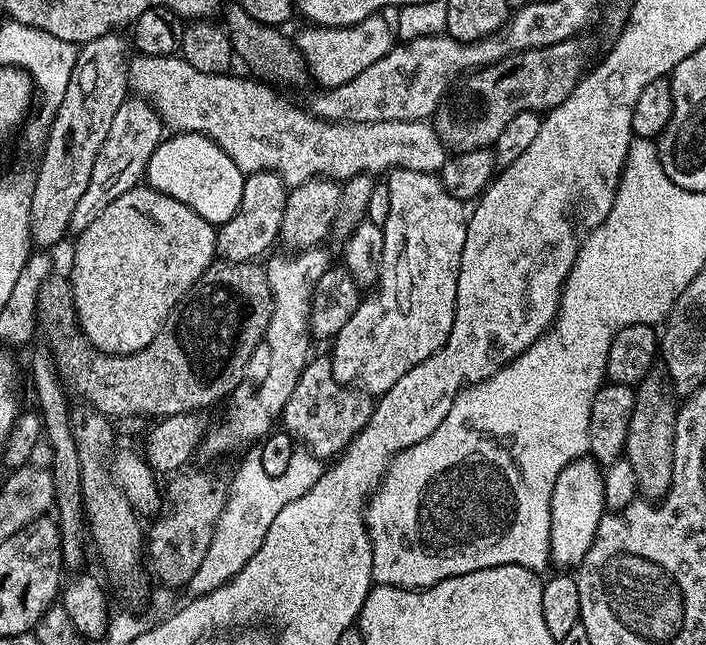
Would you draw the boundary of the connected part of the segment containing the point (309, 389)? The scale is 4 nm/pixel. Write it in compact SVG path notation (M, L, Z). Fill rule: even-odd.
M313 355L294 386L294 394L290 394L286 402L282 428L292 435L293 441L299 442L307 451L320 458L336 458L368 425L373 407L373 397L366 394L363 388L341 384L336 380L331 359L327 355ZM332 400L360 400L360 409L357 410L356 416L340 416L339 410L332 408ZM324 412L328 412L328 416L324 416Z

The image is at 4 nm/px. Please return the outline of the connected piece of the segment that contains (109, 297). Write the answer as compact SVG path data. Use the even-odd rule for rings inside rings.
M137 186L126 194L122 194L122 198L114 198L114 202L110 202L110 206L106 206L106 210L102 210L102 214L98 214L98 218L94 218L94 222L90 222L90 226L86 226L86 230L75 237L76 253L72 256L70 279L76 317L81 330L84 332L84 337L100 352L107 352L110 356L129 356L135 352L141 352L146 346L150 346L150 342L154 342L154 338L164 327L164 320L172 313L176 303L192 289L194 282L198 282L198 278L202 278L204 271L217 259L216 233L217 229L214 225L203 216L198 215L193 208L170 198L166 194L157 192L151 186Z

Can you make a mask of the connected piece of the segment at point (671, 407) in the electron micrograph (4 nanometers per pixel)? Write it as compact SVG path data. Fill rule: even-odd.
M660 370L649 372L645 380L635 385L634 391L634 414L628 420L628 434L624 437L622 448L630 466L634 466L634 478L638 478L639 495L645 501L659 502L668 495L672 485L678 404L677 401L672 401L672 381Z

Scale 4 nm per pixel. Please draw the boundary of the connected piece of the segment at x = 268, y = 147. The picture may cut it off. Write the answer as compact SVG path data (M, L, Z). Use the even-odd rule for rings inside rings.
M133 55L127 61L127 87L139 99L152 105L153 111L173 133L193 132L212 140L238 166L242 173L276 173L285 185L295 186L317 177L343 182L351 176L387 173L393 168L415 172L439 173L446 159L446 149L431 123L421 120L376 121L373 124L329 123L317 118L311 111L303 112L283 100L275 87L255 78L243 80L237 74L202 74L179 55Z

